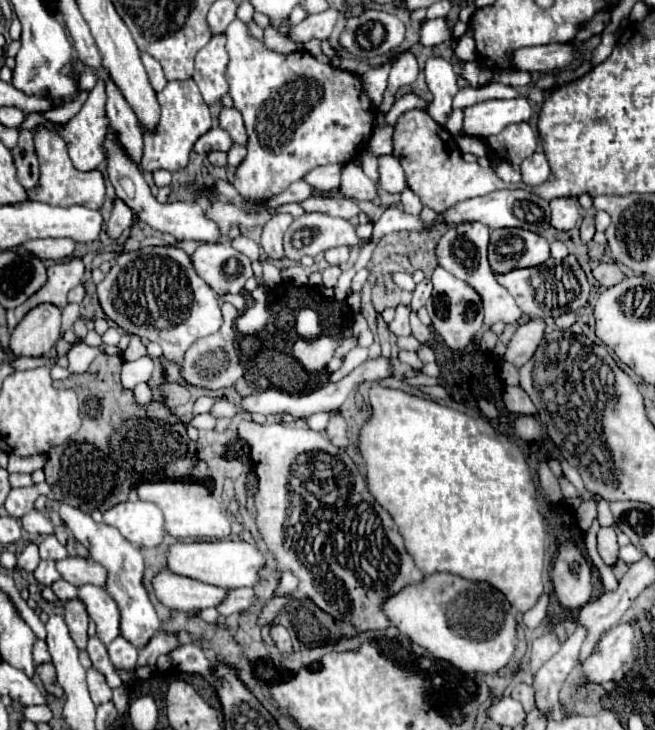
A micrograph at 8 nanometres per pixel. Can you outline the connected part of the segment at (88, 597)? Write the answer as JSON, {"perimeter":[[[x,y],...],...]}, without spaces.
{"perimeter":[[[93,584],[79,586],[79,600],[85,604],[89,618],[97,624],[97,638],[111,644],[119,636],[119,610],[115,600],[101,588]]]}

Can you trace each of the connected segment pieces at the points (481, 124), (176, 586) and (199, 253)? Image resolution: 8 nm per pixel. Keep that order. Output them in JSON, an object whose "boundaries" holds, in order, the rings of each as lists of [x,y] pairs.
{"boundaries":[[[[527,98],[513,100],[485,100],[463,108],[463,132],[477,138],[499,134],[505,126],[527,122],[531,118],[531,104]]],[[[161,570],[153,576],[153,592],[163,606],[181,612],[217,606],[227,594],[225,588],[177,576],[169,570]]],[[[229,242],[225,244],[199,244],[191,254],[195,272],[217,294],[239,294],[245,280],[253,276],[251,260],[237,252]]]]}

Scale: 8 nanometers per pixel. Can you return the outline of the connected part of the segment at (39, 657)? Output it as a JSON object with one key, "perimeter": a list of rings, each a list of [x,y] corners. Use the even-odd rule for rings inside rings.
{"perimeter":[[[37,640],[33,646],[33,660],[35,664],[43,664],[43,662],[51,662],[51,654],[47,650],[45,640]]]}

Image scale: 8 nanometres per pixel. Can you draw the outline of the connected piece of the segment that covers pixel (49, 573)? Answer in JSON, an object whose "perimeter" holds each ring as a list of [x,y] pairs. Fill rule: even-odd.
{"perimeter":[[[41,560],[39,566],[35,568],[33,576],[35,576],[35,580],[37,580],[41,586],[51,586],[55,580],[61,578],[61,574],[55,570],[55,562],[53,562],[53,560]]]}

